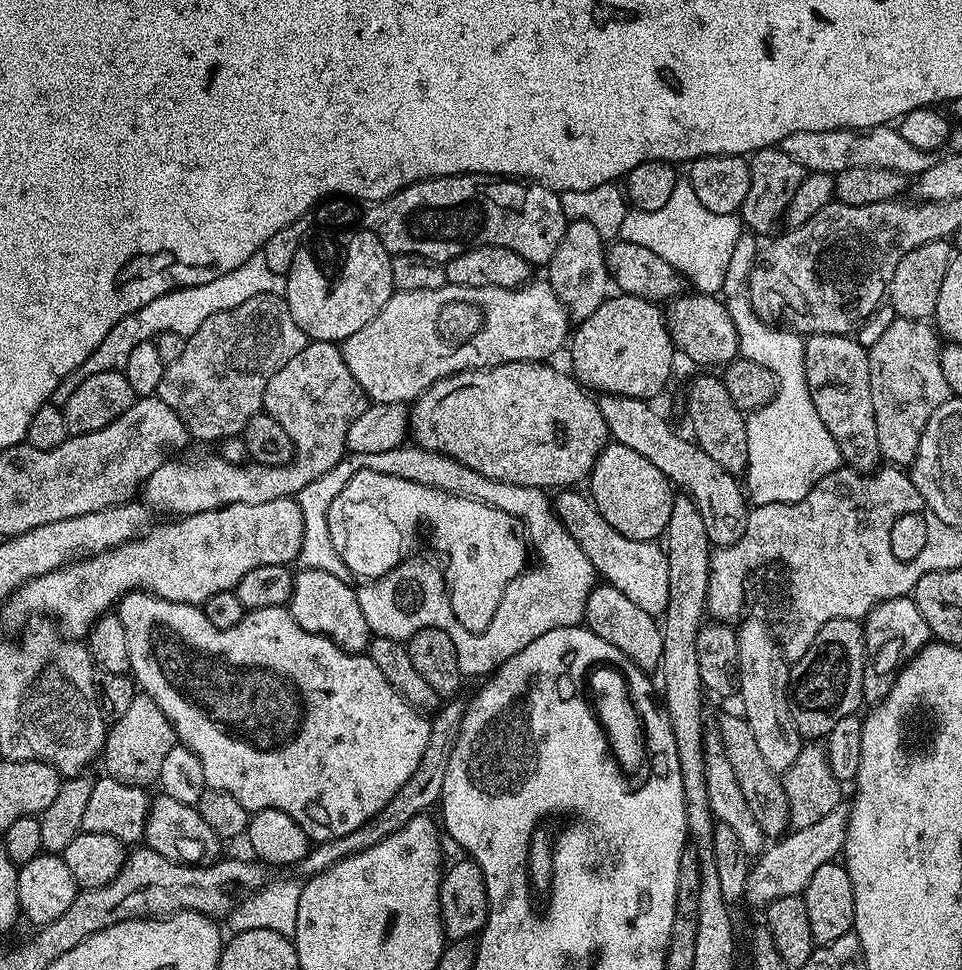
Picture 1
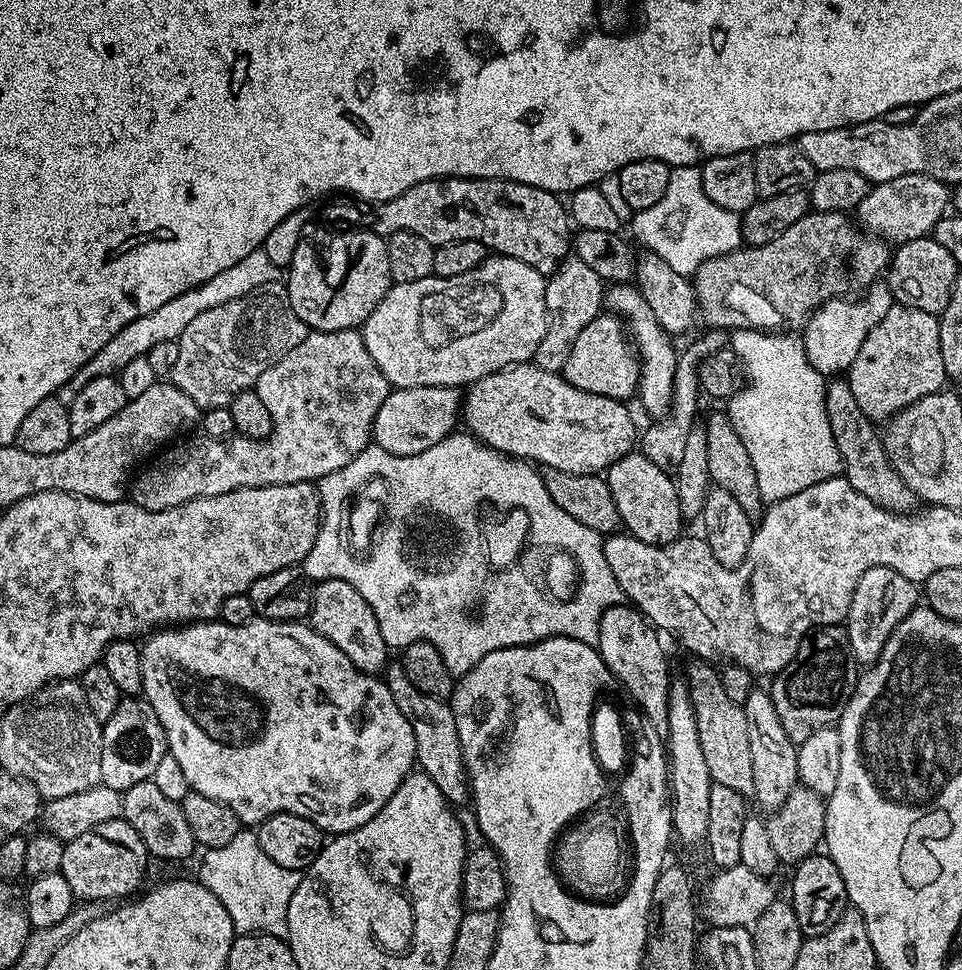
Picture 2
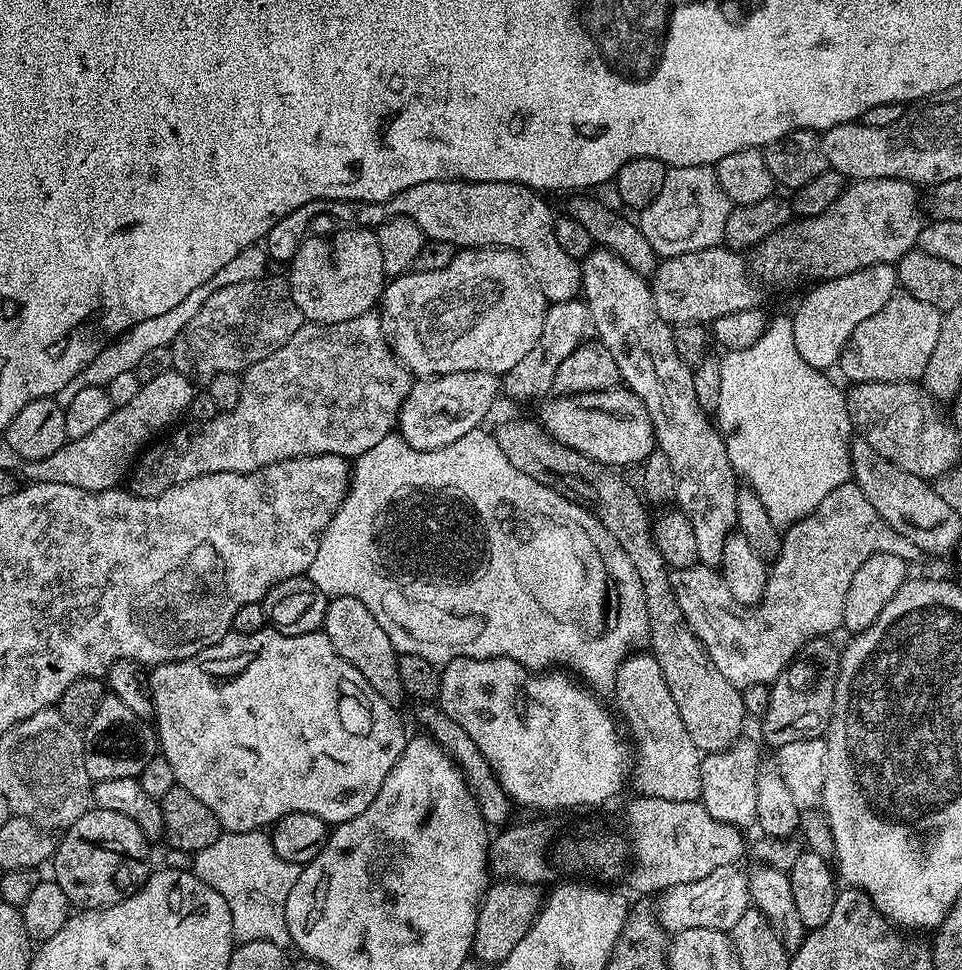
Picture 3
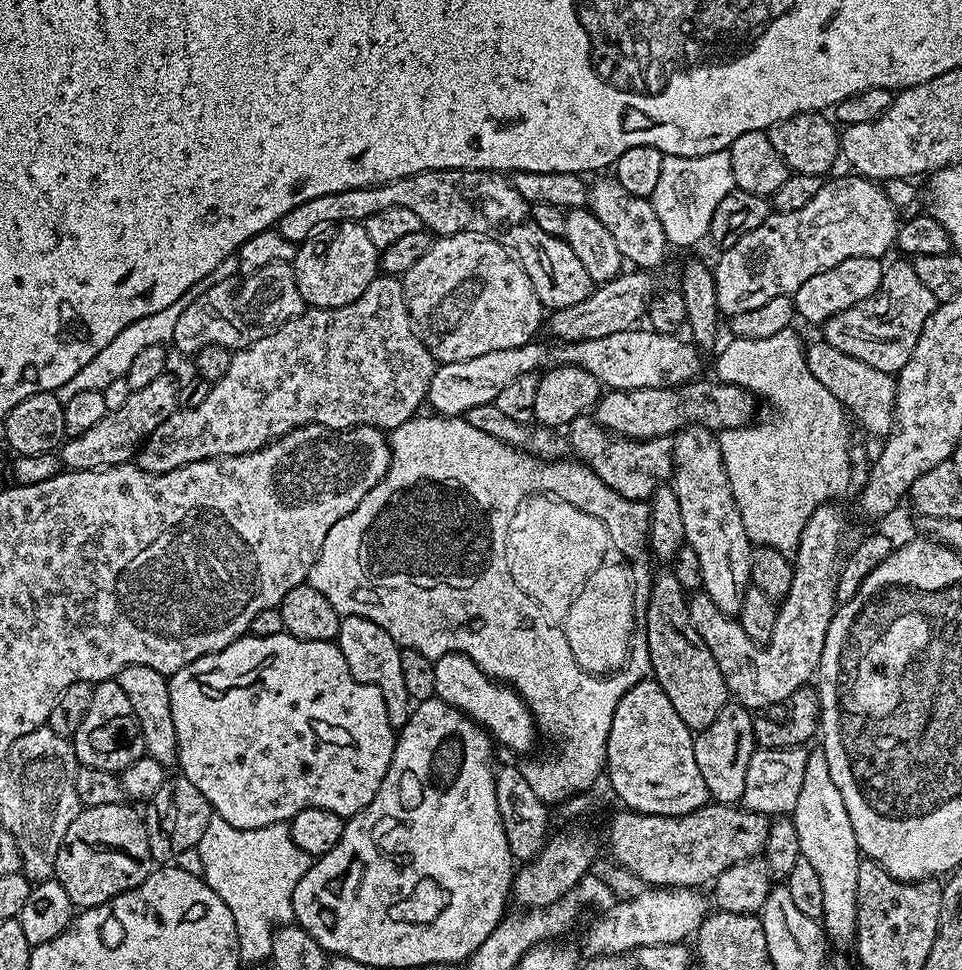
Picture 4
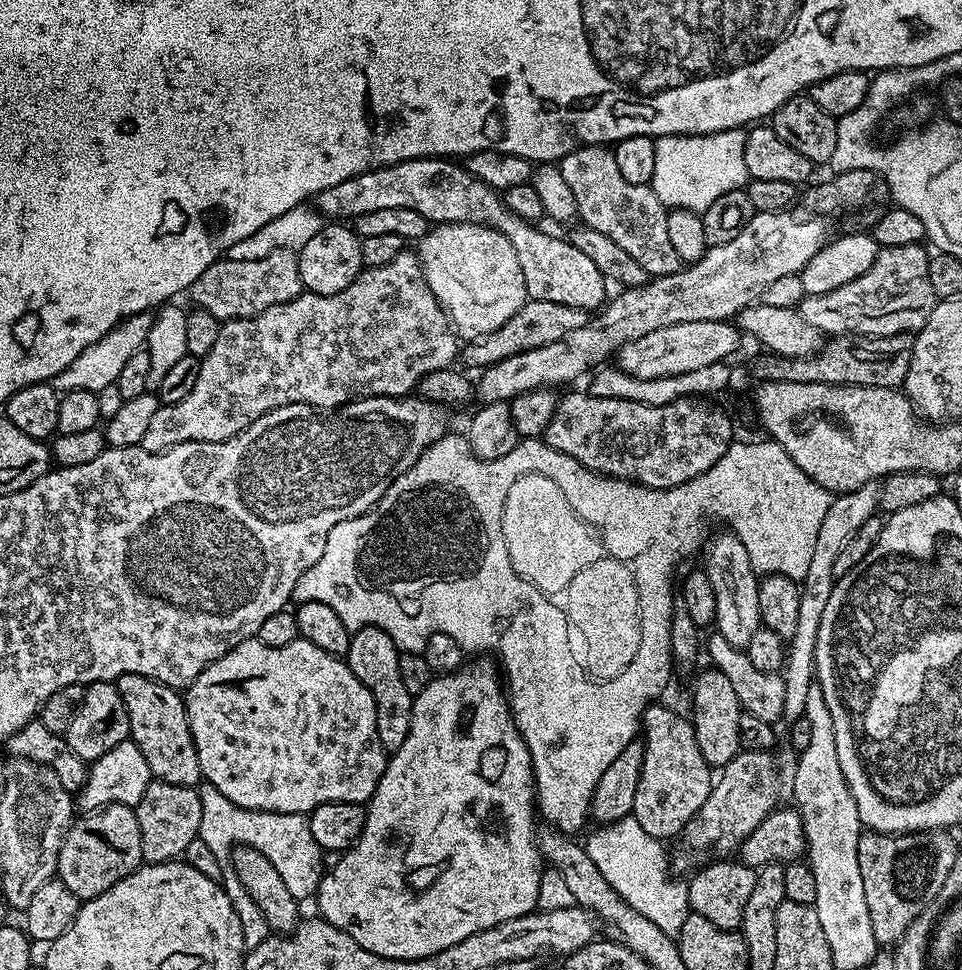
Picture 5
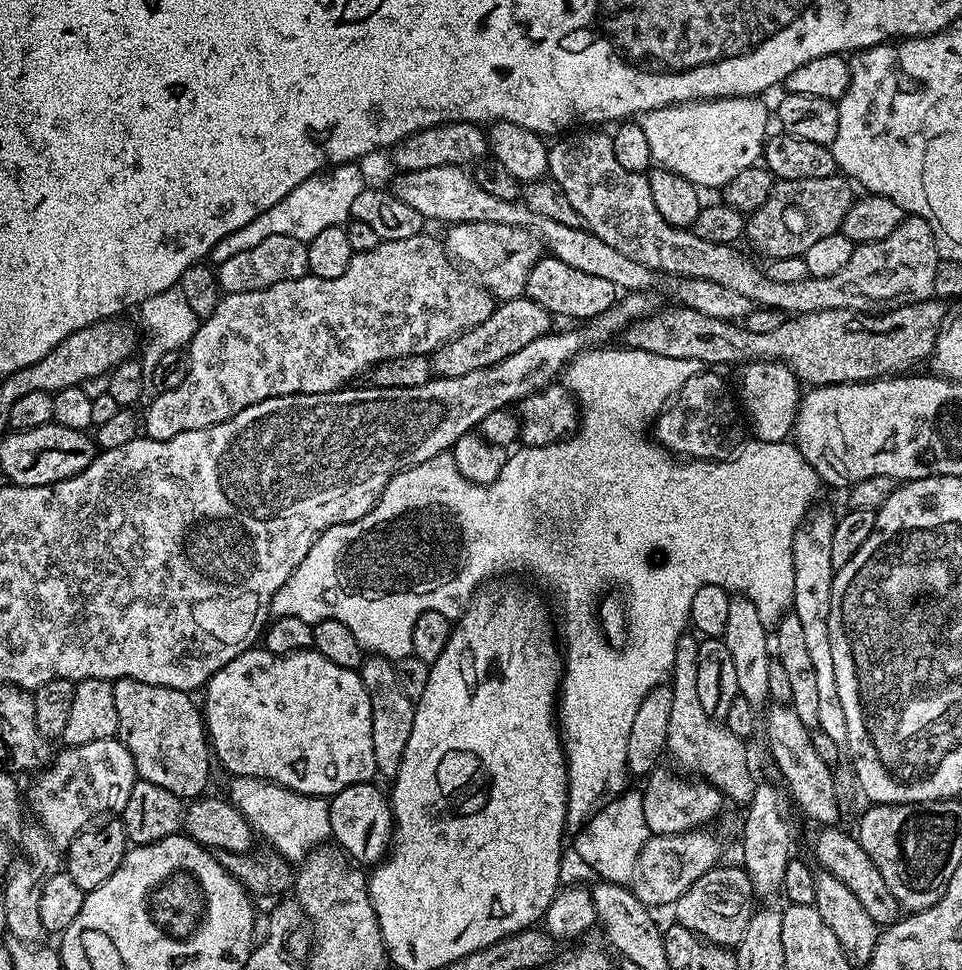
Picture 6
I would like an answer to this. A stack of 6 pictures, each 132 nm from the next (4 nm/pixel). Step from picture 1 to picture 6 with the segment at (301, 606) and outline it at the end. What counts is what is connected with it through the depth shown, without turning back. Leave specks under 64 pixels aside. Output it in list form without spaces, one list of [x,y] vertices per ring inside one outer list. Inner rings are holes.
[[[375,654],[365,655],[364,664],[358,670],[360,681],[368,688],[372,707],[372,733],[374,734],[374,762],[382,777],[395,778],[398,766],[402,766],[402,754],[406,754],[406,742],[410,742],[410,730],[414,726],[416,709],[414,701],[406,698],[398,687],[398,674],[393,661]]]

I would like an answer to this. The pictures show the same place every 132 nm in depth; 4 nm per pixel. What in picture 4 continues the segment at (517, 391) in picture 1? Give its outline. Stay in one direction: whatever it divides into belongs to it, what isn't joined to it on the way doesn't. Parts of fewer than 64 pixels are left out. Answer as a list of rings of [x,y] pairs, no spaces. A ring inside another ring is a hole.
[[[715,378],[702,379],[693,379],[683,386],[605,391],[594,409],[594,418],[608,431],[632,440],[672,436],[689,426],[723,430],[753,423],[758,400],[748,389]]]

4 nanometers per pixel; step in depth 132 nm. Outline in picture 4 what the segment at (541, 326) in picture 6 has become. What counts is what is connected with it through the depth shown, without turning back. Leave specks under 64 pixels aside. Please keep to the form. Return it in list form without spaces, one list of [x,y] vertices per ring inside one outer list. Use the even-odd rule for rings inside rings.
[[[624,270],[607,284],[593,287],[585,300],[574,306],[555,309],[547,317],[546,328],[549,328],[560,342],[580,341],[594,338],[605,338],[618,331],[635,329],[645,319],[649,301],[653,299],[653,273],[648,270]],[[632,271],[632,272],[628,272]]]

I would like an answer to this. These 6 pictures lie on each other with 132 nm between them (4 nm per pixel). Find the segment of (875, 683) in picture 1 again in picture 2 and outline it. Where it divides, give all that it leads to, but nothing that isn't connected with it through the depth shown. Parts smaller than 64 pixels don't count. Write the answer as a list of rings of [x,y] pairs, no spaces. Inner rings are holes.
[[[874,566],[858,578],[858,586],[854,586],[854,598],[850,598],[850,610],[846,617],[846,627],[848,637],[850,638],[850,650],[854,654],[857,665],[867,666],[875,664],[876,660],[882,654],[882,646],[890,638],[890,634],[921,603],[922,592],[918,587],[917,581],[906,578],[898,574],[898,570],[887,568],[886,566]]]

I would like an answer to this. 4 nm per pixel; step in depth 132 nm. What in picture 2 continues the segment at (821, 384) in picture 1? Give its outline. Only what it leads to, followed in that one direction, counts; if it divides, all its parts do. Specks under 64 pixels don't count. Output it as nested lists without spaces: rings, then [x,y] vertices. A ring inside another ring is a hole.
[[[832,378],[827,381],[826,408],[830,418],[830,430],[844,463],[844,479],[850,482],[850,486],[854,486],[854,490],[858,490],[858,494],[866,494],[870,502],[882,506],[887,512],[911,513],[915,509],[912,507],[918,504],[918,498],[914,490],[906,486],[898,470],[894,470],[877,425],[870,418],[866,418],[866,414],[862,414],[862,406],[858,406],[854,399],[854,390],[850,390],[847,379]]]

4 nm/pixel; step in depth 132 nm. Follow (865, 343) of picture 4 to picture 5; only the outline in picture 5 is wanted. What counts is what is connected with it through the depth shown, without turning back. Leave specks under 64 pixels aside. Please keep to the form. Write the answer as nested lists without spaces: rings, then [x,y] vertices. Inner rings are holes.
[[[918,243],[881,248],[878,258],[874,258],[874,266],[870,266],[862,278],[854,278],[854,282],[846,282],[846,286],[830,290],[830,294],[805,296],[798,305],[802,318],[806,318],[806,322],[820,333],[833,337],[849,334],[897,336],[903,332],[919,332],[926,318],[930,318],[930,310],[934,310],[938,299],[934,286],[930,286],[930,252],[924,247],[923,243]]]

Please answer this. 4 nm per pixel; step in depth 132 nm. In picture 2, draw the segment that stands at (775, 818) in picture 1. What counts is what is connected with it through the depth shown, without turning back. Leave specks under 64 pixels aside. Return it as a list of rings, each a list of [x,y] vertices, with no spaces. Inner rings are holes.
[[[699,658],[691,662],[693,664],[688,668],[686,679],[690,698],[694,702],[694,714],[698,718],[698,734],[702,742],[702,754],[706,754],[706,766],[710,766],[715,783],[730,786],[745,798],[751,797],[754,766],[750,759],[750,730],[744,709],[726,694],[721,673],[711,663]]]

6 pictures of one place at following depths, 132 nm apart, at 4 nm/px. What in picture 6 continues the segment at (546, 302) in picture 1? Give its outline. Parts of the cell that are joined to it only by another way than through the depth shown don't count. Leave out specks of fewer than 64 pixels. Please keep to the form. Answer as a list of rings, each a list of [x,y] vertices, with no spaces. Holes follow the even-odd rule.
[[[470,222],[453,224],[447,232],[448,237],[443,237],[442,243],[449,257],[461,269],[471,273],[480,287],[488,289],[497,301],[516,300],[525,295],[530,270],[542,256],[541,241],[527,228],[502,226],[494,222]]]

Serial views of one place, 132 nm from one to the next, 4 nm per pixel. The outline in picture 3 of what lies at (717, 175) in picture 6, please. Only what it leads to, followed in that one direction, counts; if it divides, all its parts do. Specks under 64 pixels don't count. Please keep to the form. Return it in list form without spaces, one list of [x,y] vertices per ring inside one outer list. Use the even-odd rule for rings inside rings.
[[[708,166],[668,168],[664,173],[662,190],[650,206],[639,213],[642,234],[652,244],[657,257],[667,258],[694,250],[717,247],[724,239],[724,226],[730,211],[726,197],[716,180],[715,171]]]

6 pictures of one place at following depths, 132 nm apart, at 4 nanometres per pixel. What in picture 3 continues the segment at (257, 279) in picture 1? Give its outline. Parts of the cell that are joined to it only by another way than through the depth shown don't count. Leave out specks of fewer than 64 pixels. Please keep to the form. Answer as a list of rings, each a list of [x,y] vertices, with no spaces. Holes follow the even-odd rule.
[[[253,246],[242,250],[238,254],[234,254],[234,258],[230,258],[230,262],[226,262],[226,266],[222,266],[222,270],[218,270],[218,274],[214,274],[211,282],[198,286],[194,290],[190,290],[190,294],[186,294],[186,298],[182,298],[182,302],[178,302],[178,306],[174,306],[174,310],[166,310],[166,314],[158,314],[154,318],[146,318],[146,322],[138,322],[133,328],[127,332],[121,332],[119,337],[106,345],[102,351],[94,358],[82,372],[70,382],[66,382],[66,386],[62,386],[62,390],[58,390],[54,399],[60,405],[67,404],[68,400],[79,388],[83,388],[86,384],[99,384],[106,386],[110,382],[110,378],[116,377],[117,374],[126,374],[136,369],[138,362],[142,362],[143,356],[149,350],[158,350],[171,345],[172,339],[181,332],[186,326],[186,322],[190,318],[194,318],[194,314],[198,314],[198,310],[202,308],[206,302],[206,298],[210,298],[210,294],[214,294],[217,288],[222,286],[230,286],[234,282],[246,282],[254,280],[257,276],[265,275],[264,260],[266,261],[266,252],[263,247]]]

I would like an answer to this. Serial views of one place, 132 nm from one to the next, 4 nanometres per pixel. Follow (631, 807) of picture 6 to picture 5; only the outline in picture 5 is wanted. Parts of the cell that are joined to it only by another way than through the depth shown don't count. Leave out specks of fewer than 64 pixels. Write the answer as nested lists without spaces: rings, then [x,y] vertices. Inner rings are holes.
[[[633,816],[595,830],[584,845],[606,882],[632,909],[650,919],[663,933],[673,938],[678,936],[691,912],[688,885],[683,879],[670,876],[670,858],[663,850],[663,843],[642,829]]]

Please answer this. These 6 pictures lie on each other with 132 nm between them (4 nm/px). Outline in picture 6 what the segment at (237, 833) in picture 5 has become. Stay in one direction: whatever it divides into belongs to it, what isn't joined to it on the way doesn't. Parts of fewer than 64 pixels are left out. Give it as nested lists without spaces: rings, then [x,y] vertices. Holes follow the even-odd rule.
[[[238,776],[231,781],[230,800],[248,819],[257,833],[273,844],[275,851],[289,862],[303,862],[331,837],[330,810],[323,796],[307,796],[275,784],[273,780],[259,780]]]

